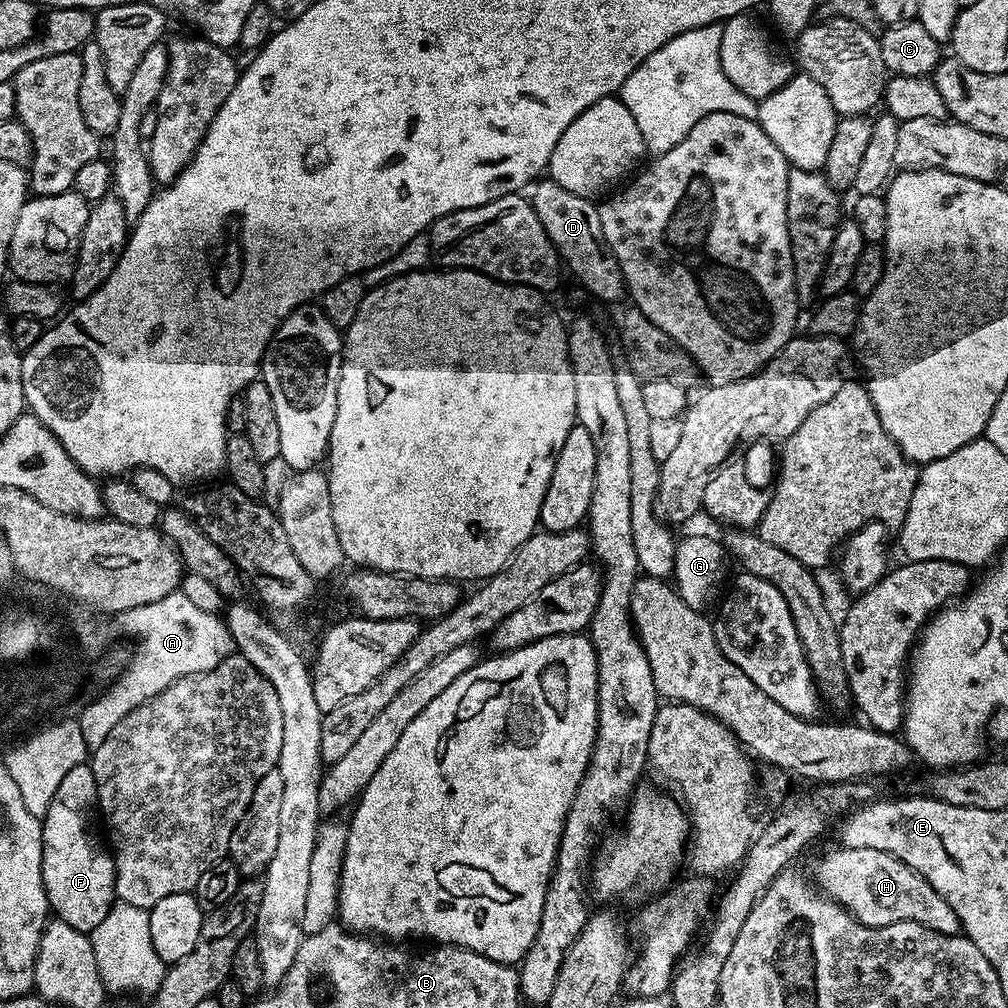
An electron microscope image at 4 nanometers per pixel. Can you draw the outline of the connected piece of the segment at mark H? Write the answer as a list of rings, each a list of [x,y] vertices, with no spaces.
[[[836,846],[816,864],[814,883],[825,896],[840,904],[858,922],[867,928],[881,928],[897,922],[913,920],[935,932],[955,936],[961,931],[960,919],[954,910],[910,866],[898,858],[873,848],[846,848]]]

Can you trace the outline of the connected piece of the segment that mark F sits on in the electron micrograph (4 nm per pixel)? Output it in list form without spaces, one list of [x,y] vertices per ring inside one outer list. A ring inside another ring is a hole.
[[[87,763],[74,766],[58,786],[42,817],[44,857],[42,878],[48,895],[48,907],[74,930],[90,934],[109,910],[116,894],[116,861],[92,829],[92,812],[97,811],[96,779]]]

